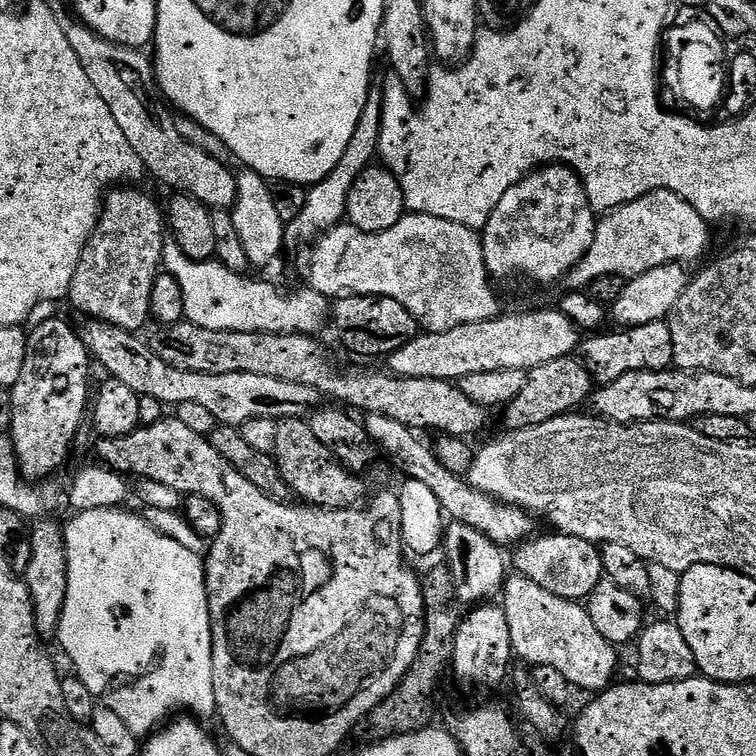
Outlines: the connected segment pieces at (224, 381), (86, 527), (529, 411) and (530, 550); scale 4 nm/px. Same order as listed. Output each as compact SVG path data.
M91 318L83 321L78 331L89 353L108 371L107 375L115 380L126 382L141 396L158 398L165 406L175 406L186 402L198 402L206 406L210 414L224 426L243 426L250 420L269 415L275 404L284 404L287 400L300 400L305 389L297 383L288 383L273 378L266 372L225 370L222 372L195 372L174 366L156 353L155 347L143 340L143 335L128 332L118 325L108 324L105 320Z
M123 507L85 508L64 528L64 541L68 551L68 585L64 609L61 611L58 639L73 664L75 675L79 676L96 698L99 698L137 737L144 738L155 733L169 719L171 708L193 708L196 712L215 713L214 666L212 665L212 619L208 605L208 582L204 579L205 561L201 553L191 552L172 536L165 536L160 529L148 523L143 515L123 512Z
M557 354L542 361L538 367L531 369L526 378L526 386L506 405L508 412L504 420L509 429L538 426L550 418L566 416L577 411L576 408L592 392L593 373L583 359L575 360L572 356Z
M533 535L515 549L514 568L519 575L529 576L543 588L551 588L560 596L587 598L605 579L605 557L601 549L591 544L589 537L580 536L539 536Z

